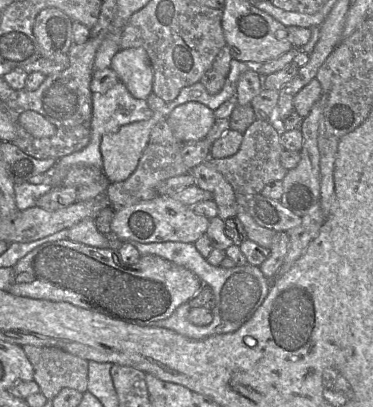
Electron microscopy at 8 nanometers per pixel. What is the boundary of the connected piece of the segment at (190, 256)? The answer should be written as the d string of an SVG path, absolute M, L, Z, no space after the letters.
M133 240L123 241L136 247L139 252L156 251L162 258L191 270L201 280L204 286L212 289L215 297L215 305L212 310L213 320L207 326L196 326L188 320L191 307L188 303L180 305L173 314L152 324L155 327L166 328L175 331L187 338L201 340L213 335L232 333L248 321L260 307L269 293L271 280L266 278L260 267L251 264L223 268L213 266L197 251L193 243L162 242L139 243Z

